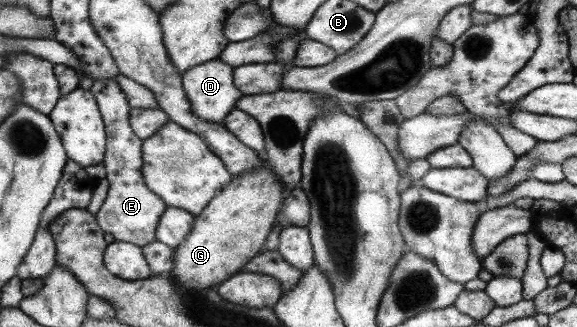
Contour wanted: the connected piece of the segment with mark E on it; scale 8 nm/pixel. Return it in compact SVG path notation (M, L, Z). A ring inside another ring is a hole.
M115 78L101 79L93 83L90 91L97 101L107 134L103 165L110 184L107 197L96 214L96 220L101 230L112 234L115 241L130 242L143 247L155 241L159 218L168 206L145 184L142 172L142 141L129 125L129 114L132 108L119 83Z

